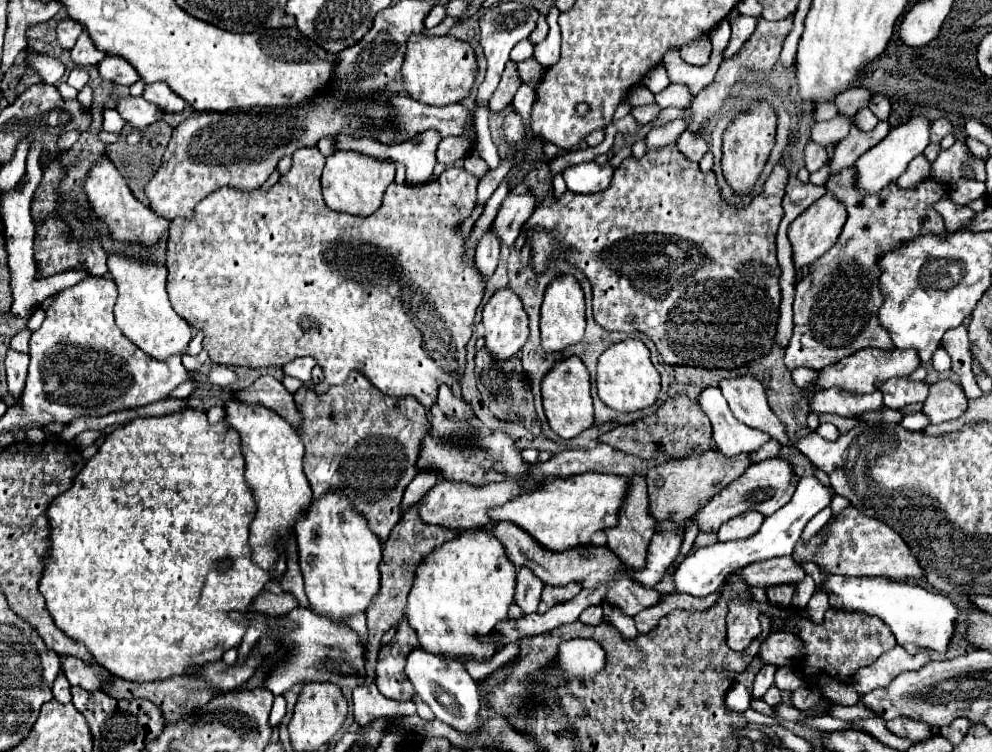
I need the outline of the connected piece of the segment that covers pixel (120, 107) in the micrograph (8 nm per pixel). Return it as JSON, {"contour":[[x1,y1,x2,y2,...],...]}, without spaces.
{"contour":[[124,97,116,103,116,111,122,115,122,119,126,123,130,123,132,127,146,127,150,123,156,123,160,121,162,117,162,109,154,103,148,103,144,101,142,97]]}

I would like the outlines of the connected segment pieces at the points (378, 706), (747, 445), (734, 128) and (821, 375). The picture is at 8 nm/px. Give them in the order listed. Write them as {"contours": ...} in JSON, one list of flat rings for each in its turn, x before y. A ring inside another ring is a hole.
{"contours":[[[376,683,358,687,352,691,354,701,354,721,358,725,366,725,376,717,392,717,392,715,414,715,412,701,394,701,380,695]],[[704,387,696,401,712,423,716,447,726,451,726,455,738,455,740,451,752,453,770,441,768,433,752,429,734,419,718,387]],[[754,103,746,115,740,115,724,131,722,171,724,171,726,183,732,187,734,195,746,197,754,189,754,185,768,161,768,155,774,147,774,135,776,135,776,115,774,115,774,109,766,103]],[[894,349,890,355,886,355,886,359,874,359,874,355,870,355,870,351,858,351,858,355,850,355,830,367,824,367,818,371,818,379,812,383,810,389,800,391,800,399,808,399,812,401,812,397,822,391,822,389,840,389,852,395,866,395,866,393,874,393,876,391,876,381,886,381,892,377,904,377,910,375,916,367,920,365,920,359,916,357,914,349,908,351,898,351]]]}

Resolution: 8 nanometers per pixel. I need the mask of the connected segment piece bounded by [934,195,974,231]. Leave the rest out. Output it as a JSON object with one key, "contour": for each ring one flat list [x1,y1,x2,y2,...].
{"contour":[[944,195,940,201,936,201,934,209,946,219,946,229,948,231,958,231,964,223,968,223,974,217,972,209,956,205,948,195]]}

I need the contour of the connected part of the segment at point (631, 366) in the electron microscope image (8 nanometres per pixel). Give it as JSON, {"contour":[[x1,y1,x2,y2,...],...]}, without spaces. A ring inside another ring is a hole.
{"contour":[[626,339,622,343,616,343,610,349,606,349,598,359,598,375,596,375,598,397,616,413,646,411,656,403,660,387,662,387,660,373,650,361,650,351,638,339]]}

